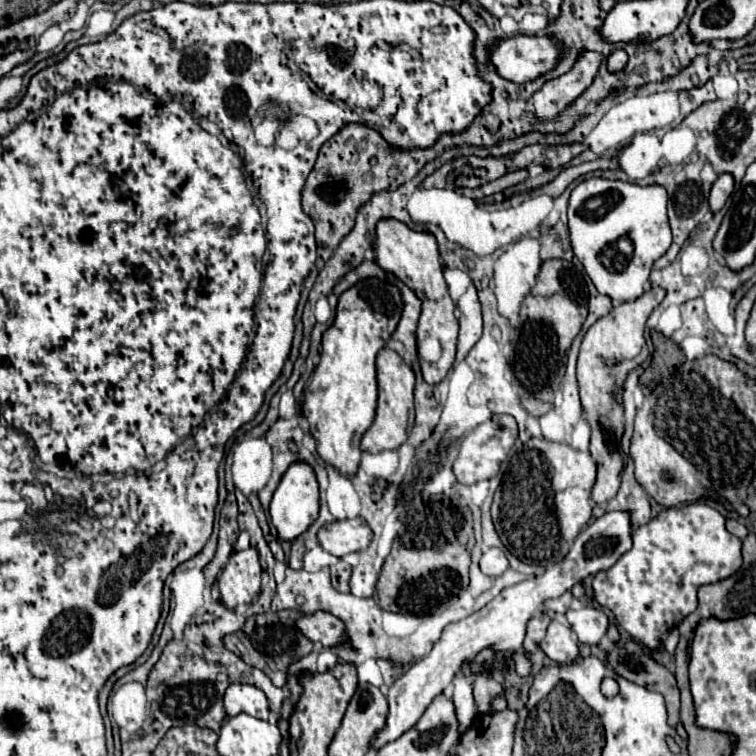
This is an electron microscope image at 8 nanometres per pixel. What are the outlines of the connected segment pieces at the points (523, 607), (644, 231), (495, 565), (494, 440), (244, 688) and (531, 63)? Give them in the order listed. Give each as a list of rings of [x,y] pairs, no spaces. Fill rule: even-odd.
[[[621,510],[621,512],[605,512],[601,518],[597,518],[593,524],[583,528],[579,536],[575,538],[575,544],[571,546],[569,554],[551,566],[545,574],[523,580],[511,588],[505,588],[497,598],[493,598],[487,606],[483,606],[479,612],[455,622],[447,624],[443,628],[441,638],[435,642],[433,650],[425,654],[421,660],[417,660],[399,680],[393,682],[389,688],[387,700],[389,700],[389,714],[387,714],[387,724],[373,736],[371,748],[379,750],[387,742],[397,740],[403,736],[411,726],[417,724],[425,708],[433,702],[437,694],[441,694],[453,680],[455,672],[459,666],[467,660],[479,654],[479,650],[495,650],[497,654],[511,654],[523,648],[523,638],[525,638],[525,624],[531,616],[539,612],[539,606],[547,598],[559,598],[563,592],[571,590],[577,582],[585,580],[591,574],[597,574],[601,570],[611,568],[627,550],[633,546],[633,522],[631,522],[631,512]]]
[[[591,178],[571,192],[569,234],[573,252],[583,262],[597,290],[611,298],[613,307],[637,300],[645,292],[653,262],[671,246],[667,204],[667,190],[659,184],[641,186],[623,180]]]
[[[489,548],[481,558],[481,572],[487,576],[499,576],[509,568],[509,560],[501,548]]]
[[[493,414],[491,420],[479,424],[475,430],[471,430],[463,442],[459,444],[459,454],[453,462],[453,472],[457,476],[457,480],[461,484],[475,484],[479,480],[487,480],[493,478],[499,468],[501,462],[507,458],[509,450],[513,448],[517,440],[517,422],[513,416],[505,416],[505,414]]]
[[[231,684],[225,690],[225,712],[227,716],[237,716],[241,712],[267,720],[269,716],[269,704],[267,696],[251,684]]]
[[[511,36],[511,38],[499,38],[489,48],[489,60],[495,66],[497,74],[505,80],[511,80],[515,84],[525,84],[535,80],[539,74],[549,72],[559,58],[559,48],[551,36]]]

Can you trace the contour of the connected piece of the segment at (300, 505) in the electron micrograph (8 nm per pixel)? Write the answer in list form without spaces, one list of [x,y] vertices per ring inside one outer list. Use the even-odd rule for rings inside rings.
[[[293,462],[287,468],[277,490],[273,492],[269,512],[271,512],[271,522],[275,524],[281,540],[295,540],[299,534],[303,534],[317,520],[317,514],[319,514],[319,484],[317,484],[315,470],[307,462]]]

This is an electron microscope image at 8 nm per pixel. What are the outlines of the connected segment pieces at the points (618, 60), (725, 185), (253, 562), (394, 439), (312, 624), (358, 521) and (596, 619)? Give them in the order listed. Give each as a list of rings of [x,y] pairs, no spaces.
[[[617,48],[615,52],[611,52],[611,56],[607,58],[607,68],[611,72],[617,72],[617,70],[623,70],[627,64],[627,52],[623,48]]]
[[[721,174],[715,180],[715,184],[711,188],[711,196],[709,196],[709,204],[711,204],[711,210],[713,212],[719,212],[725,206],[727,198],[733,192],[733,184],[735,184],[735,180],[731,178],[731,174]]]
[[[255,548],[233,552],[227,566],[219,576],[221,602],[227,608],[237,608],[243,602],[251,602],[261,590],[261,562]]]
[[[383,348],[377,354],[377,382],[379,382],[379,404],[377,416],[369,430],[361,438],[361,450],[367,452],[383,452],[395,450],[407,440],[407,414],[413,406],[413,388],[415,388],[415,374],[409,364],[391,348]]]
[[[323,610],[301,616],[297,626],[311,642],[321,642],[323,646],[337,646],[345,638],[343,622]]]
[[[353,518],[321,526],[317,538],[321,548],[325,548],[329,554],[345,556],[365,550],[373,538],[373,532],[363,518]]]
[[[583,606],[579,610],[569,608],[567,620],[569,620],[573,632],[577,634],[579,642],[589,644],[589,646],[597,644],[609,626],[607,614],[595,606]]]

